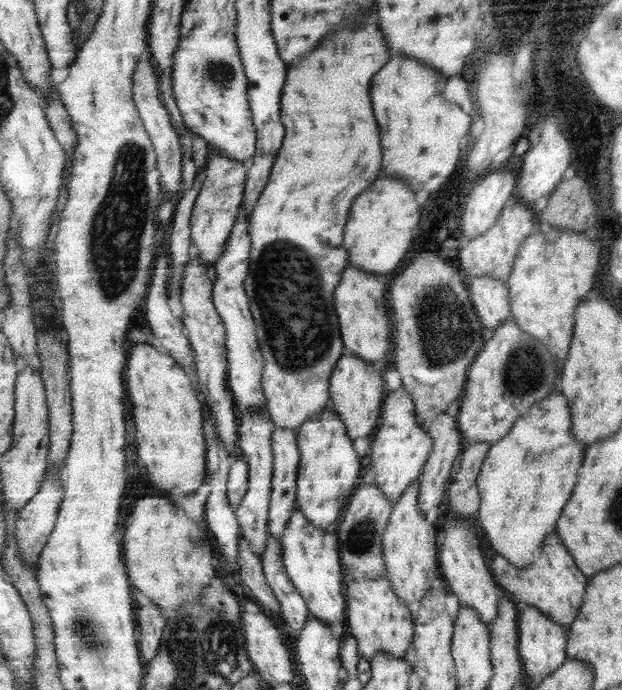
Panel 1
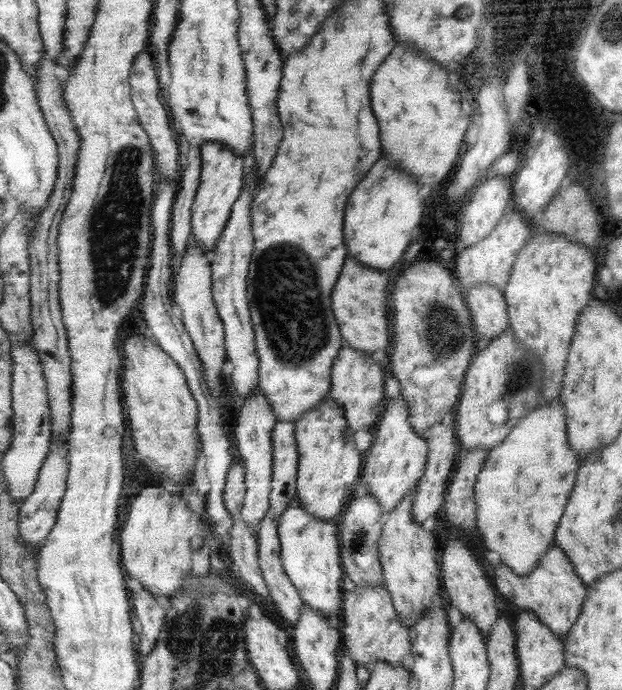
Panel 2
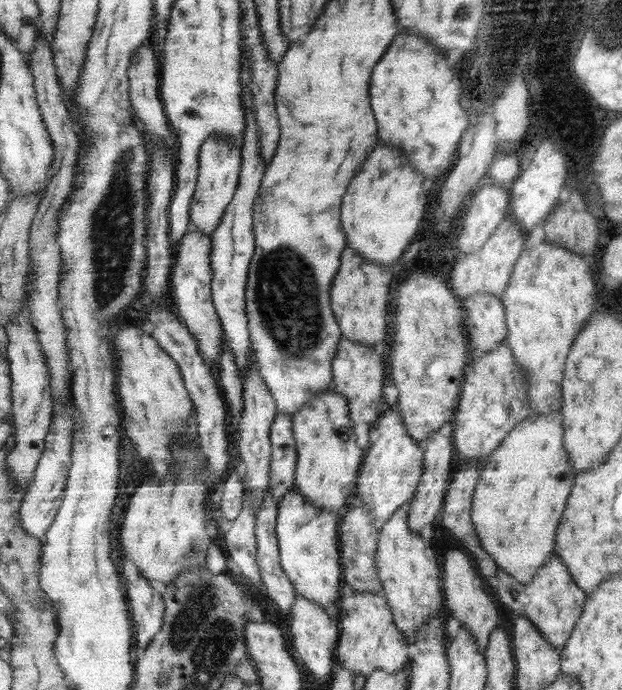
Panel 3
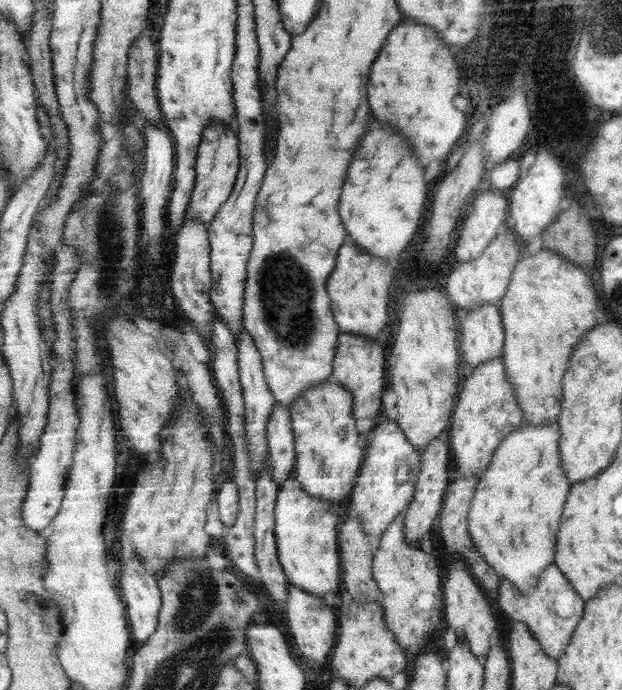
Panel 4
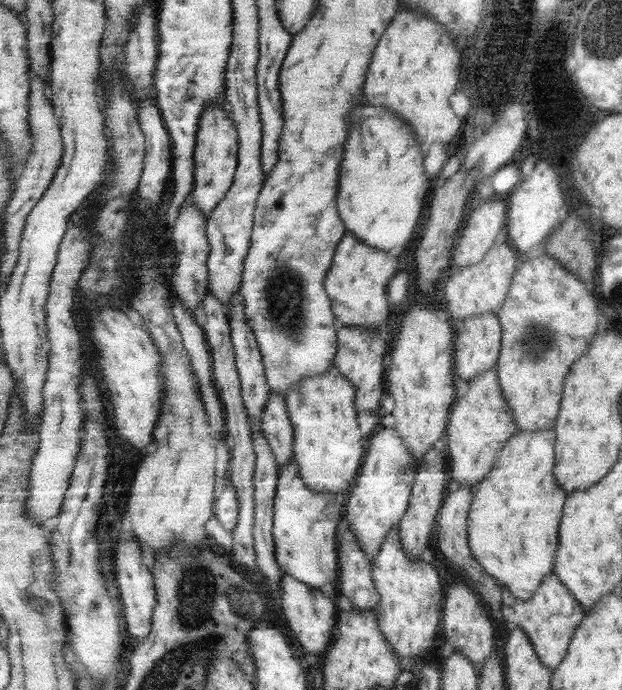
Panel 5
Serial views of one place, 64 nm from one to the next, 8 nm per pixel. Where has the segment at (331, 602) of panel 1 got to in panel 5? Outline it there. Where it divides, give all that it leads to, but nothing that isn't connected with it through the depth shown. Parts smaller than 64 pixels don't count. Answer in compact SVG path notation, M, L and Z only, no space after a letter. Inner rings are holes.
M294 459L278 470L278 490L275 498L274 529L276 559L283 572L289 573L310 587L321 590L325 584L339 580L337 558L337 522L341 516L327 516L329 494L313 492L299 476L299 464Z

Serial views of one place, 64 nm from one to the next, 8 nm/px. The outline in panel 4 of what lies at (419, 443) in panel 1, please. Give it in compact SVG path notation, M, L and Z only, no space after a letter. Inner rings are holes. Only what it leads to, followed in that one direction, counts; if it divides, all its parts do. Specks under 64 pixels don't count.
M382 418L369 436L367 457L364 458L358 484L355 484L348 512L360 516L364 529L377 538L385 535L387 530L402 512L407 512L417 494L419 474L422 472L422 452L410 443L400 424Z

